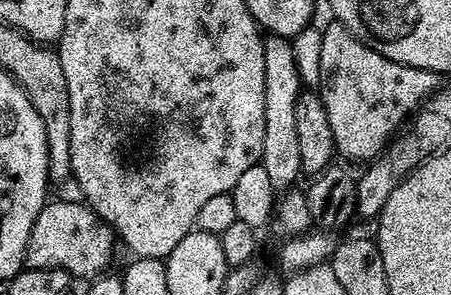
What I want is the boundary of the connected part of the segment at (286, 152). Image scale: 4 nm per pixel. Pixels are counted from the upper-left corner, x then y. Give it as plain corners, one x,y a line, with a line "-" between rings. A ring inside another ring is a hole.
267,34
264,39
264,149
260,166
267,170
276,191
291,188
301,176
300,144
297,142
296,101
304,84
296,67
294,44
281,35

